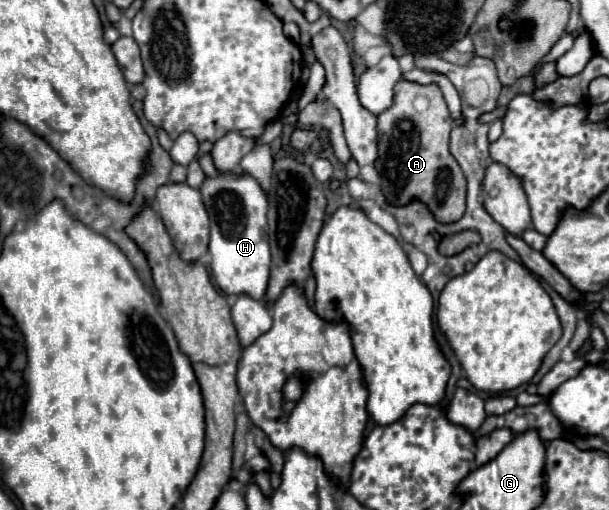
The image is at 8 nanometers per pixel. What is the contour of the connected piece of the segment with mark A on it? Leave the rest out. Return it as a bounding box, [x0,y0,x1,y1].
[376,81,466,223]

